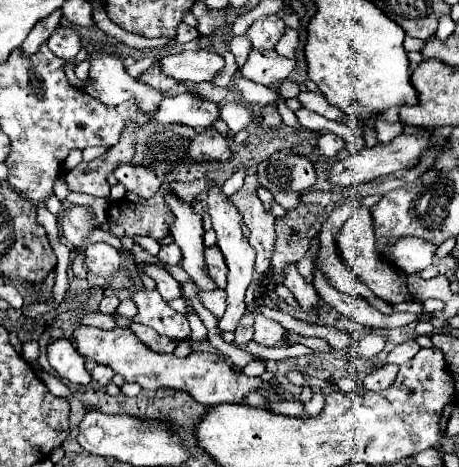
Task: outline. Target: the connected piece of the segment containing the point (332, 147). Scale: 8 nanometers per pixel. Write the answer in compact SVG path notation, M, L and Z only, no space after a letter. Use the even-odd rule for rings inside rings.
M323 134L319 140L317 140L317 148L323 156L327 158L333 158L341 148L345 146L345 140L337 134Z

